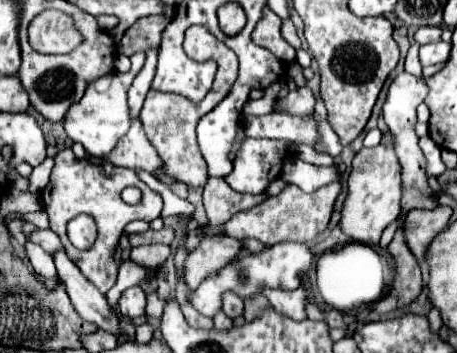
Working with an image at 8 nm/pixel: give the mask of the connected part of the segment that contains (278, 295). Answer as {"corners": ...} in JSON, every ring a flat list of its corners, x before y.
{"corners":[[301,286,301,288,293,290,293,292,283,292,283,290,265,290,263,294,267,296,267,300,271,302,271,306,273,306,279,314,285,314,287,318,295,318,297,322,307,318,307,314,305,314,307,288,305,288,305,286]]}

